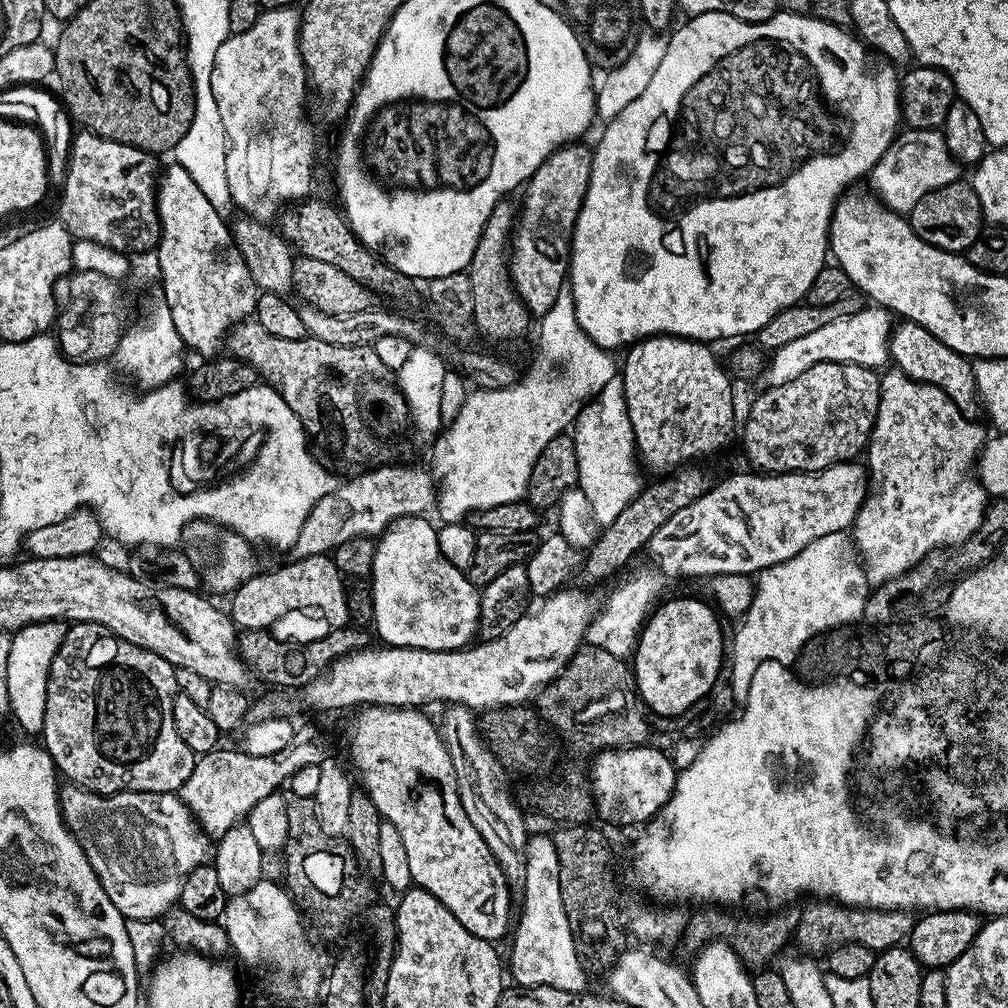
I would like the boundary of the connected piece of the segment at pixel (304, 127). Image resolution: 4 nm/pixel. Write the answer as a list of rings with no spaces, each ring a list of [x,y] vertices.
[[[295,7],[270,8],[261,11],[254,26],[242,33],[229,34],[218,46],[218,54],[214,54],[214,70],[210,74],[210,86],[214,94],[214,102],[218,102],[218,114],[222,118],[224,133],[228,139],[228,153],[226,154],[226,183],[229,186],[229,198],[233,205],[241,208],[245,217],[263,222],[271,221],[285,206],[299,202],[309,195],[312,188],[312,150],[316,140],[312,137],[312,128],[308,125],[308,116],[304,113],[304,99],[310,96],[310,77],[304,69],[302,54],[300,53],[300,17],[301,13]]]

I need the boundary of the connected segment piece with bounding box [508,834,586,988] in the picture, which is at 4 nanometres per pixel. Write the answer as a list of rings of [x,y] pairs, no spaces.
[[[529,835],[526,846],[526,888],[524,900],[521,902],[518,914],[518,930],[514,934],[508,972],[519,987],[540,987],[550,985],[552,988],[563,988],[567,985],[566,978],[580,978],[586,973],[577,950],[573,932],[570,930],[569,918],[566,916],[562,903],[562,886],[558,882],[558,850],[554,846],[552,836]]]

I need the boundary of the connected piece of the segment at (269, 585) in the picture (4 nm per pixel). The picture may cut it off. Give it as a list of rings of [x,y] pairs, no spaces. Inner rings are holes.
[[[331,555],[307,556],[287,562],[273,572],[257,571],[247,582],[231,593],[230,615],[237,629],[271,629],[287,612],[305,612],[316,620],[325,620],[329,629],[342,628],[349,623],[348,600],[340,585],[342,573]]]

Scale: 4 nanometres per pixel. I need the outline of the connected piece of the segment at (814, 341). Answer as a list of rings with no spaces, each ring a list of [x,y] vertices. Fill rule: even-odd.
[[[865,306],[862,310],[858,310],[858,314],[846,314],[846,318],[834,318],[834,322],[821,326],[819,330],[805,334],[787,346],[775,349],[759,373],[758,380],[761,380],[764,388],[782,386],[798,378],[798,374],[810,370],[810,366],[818,366],[822,362],[857,364],[873,370],[883,369],[885,367],[883,364],[887,365],[890,360],[888,342],[892,339],[893,327],[893,313],[879,306]]]

